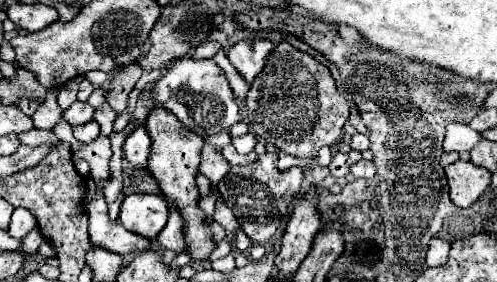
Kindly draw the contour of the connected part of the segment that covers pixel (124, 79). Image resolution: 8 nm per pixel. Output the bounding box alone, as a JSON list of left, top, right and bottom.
[107,63,143,115]

